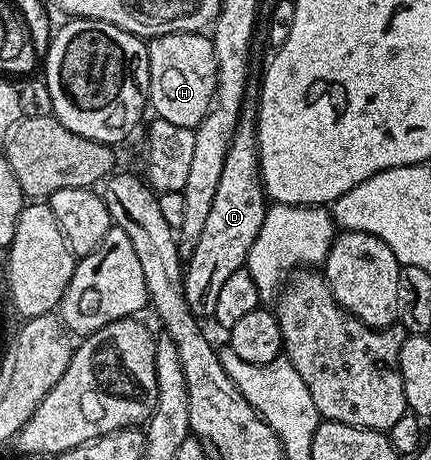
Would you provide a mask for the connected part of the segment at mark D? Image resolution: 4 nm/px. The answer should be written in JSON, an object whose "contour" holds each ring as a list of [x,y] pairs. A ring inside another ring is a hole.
{"contour":[[[245,107],[240,113],[240,120],[232,134],[232,141],[226,150],[226,162],[222,165],[222,178],[218,181],[218,191],[214,194],[214,202],[210,205],[210,214],[206,217],[206,227],[194,246],[192,255],[187,257],[184,270],[184,293],[188,310],[197,318],[214,317],[214,306],[218,306],[218,293],[230,278],[230,274],[245,267],[248,256],[258,232],[262,228],[263,219],[266,218],[270,201],[264,195],[264,184],[260,180],[260,155],[256,149],[256,113],[255,107]]]}

